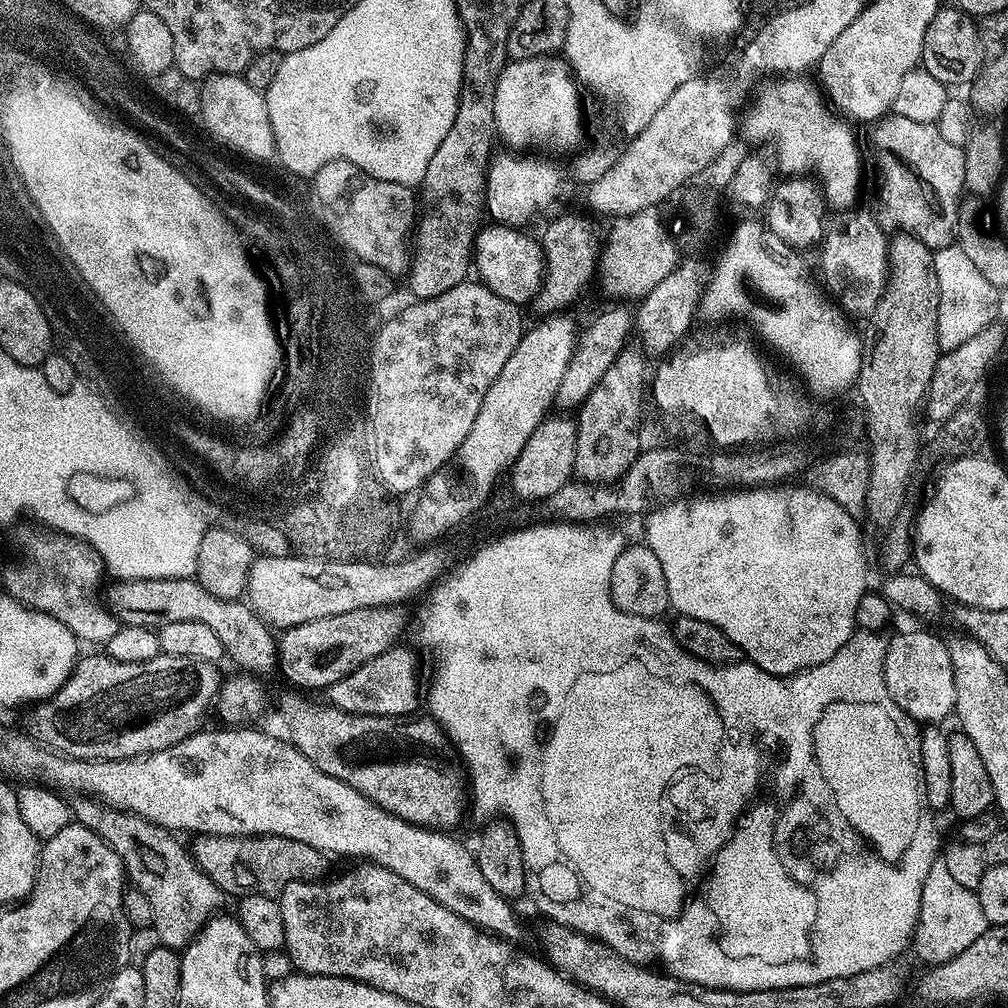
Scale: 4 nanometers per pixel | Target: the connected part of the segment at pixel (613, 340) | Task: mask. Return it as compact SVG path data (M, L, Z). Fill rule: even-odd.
M628 304L614 306L600 313L592 324L579 335L574 354L566 368L565 377L558 388L556 404L564 410L574 410L584 403L590 391L597 386L599 379L610 370L611 363L629 343L630 332L635 329L635 307ZM572 408L572 409L568 409Z

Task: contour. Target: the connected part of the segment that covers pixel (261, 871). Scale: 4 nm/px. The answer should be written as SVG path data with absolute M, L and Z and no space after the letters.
M197 835L193 844L190 844L190 855L197 866L213 880L220 888L221 893L236 892L256 893L270 897L279 897L290 882L299 880L318 880L325 875L329 857L314 846L306 846L306 842L298 842L294 838L281 836L206 836Z

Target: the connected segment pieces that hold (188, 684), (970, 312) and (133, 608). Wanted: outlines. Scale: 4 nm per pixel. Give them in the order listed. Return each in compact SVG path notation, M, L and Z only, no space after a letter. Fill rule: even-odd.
M107 654L81 655L68 681L48 699L25 711L29 712L24 716L22 728L37 744L74 760L125 760L166 750L201 727L200 719L204 711L218 696L216 669L217 665L210 661L169 654L161 654L144 662L122 662Z
M953 242L948 247L939 248L933 256L939 288L939 344L943 351L947 351L960 347L966 340L993 325L997 319L1000 292L975 269L974 262L967 257L959 243Z
M162 578L161 580L122 580L117 579L116 584L112 584L108 589L103 589L102 603L108 609L108 613L121 625L142 626L146 628L159 629L161 626L174 622L202 622L218 634L218 639L222 642L227 659L233 660L241 670L252 670L257 664L264 668L268 663L273 663L277 657L277 637L273 629L264 621L252 615L250 610L246 610L243 599L227 600L216 597L199 583L196 578Z

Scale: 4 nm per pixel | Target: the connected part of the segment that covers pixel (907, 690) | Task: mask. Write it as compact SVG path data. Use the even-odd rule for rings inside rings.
M908 630L890 636L883 660L883 672L890 698L905 715L918 724L937 725L953 715L957 702L953 663L946 640L926 630Z

